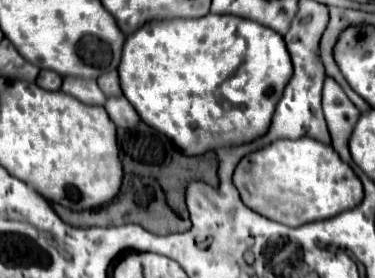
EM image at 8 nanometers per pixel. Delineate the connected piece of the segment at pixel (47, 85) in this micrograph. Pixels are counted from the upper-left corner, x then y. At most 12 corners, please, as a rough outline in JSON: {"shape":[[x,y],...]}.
{"shape":[[42,69],[36,83],[46,91],[58,91],[62,77]]}

